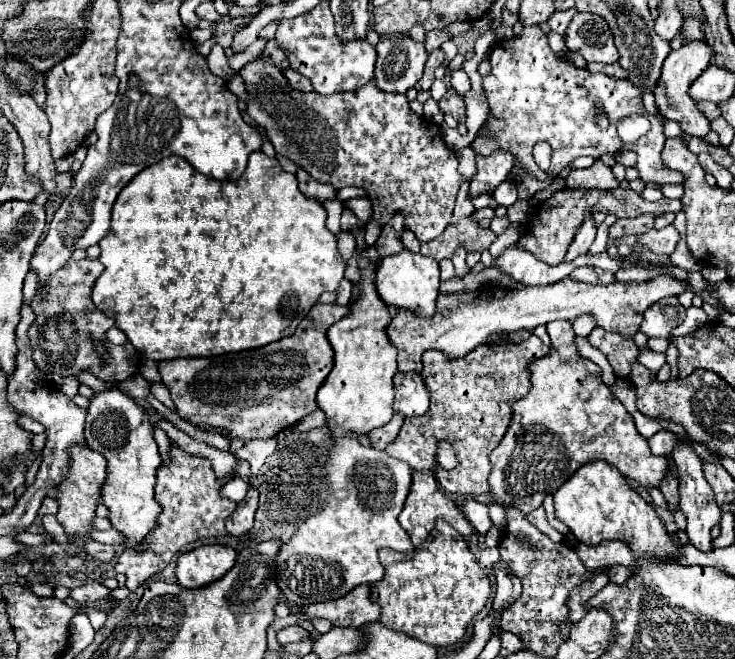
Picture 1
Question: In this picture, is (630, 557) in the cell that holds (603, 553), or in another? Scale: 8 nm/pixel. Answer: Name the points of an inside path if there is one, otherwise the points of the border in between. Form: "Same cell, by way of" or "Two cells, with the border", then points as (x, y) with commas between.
Same cell, by way of (615, 555)

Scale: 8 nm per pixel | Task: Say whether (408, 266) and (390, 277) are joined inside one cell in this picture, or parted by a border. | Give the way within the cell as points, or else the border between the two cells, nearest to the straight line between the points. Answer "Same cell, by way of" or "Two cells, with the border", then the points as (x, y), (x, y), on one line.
Same cell, by way of (399, 275)

